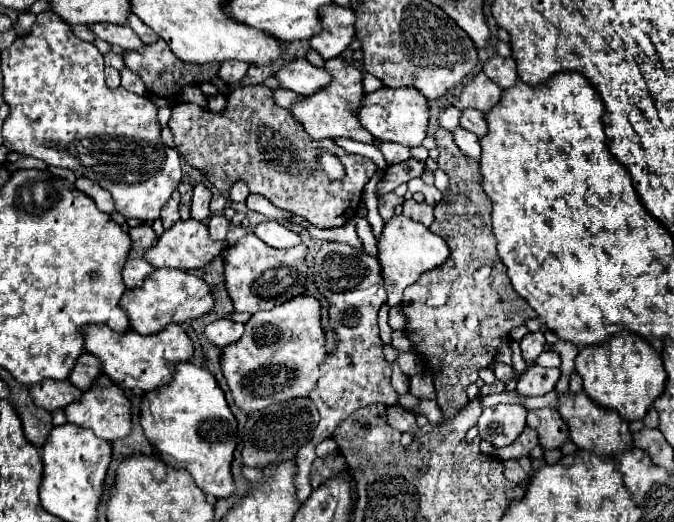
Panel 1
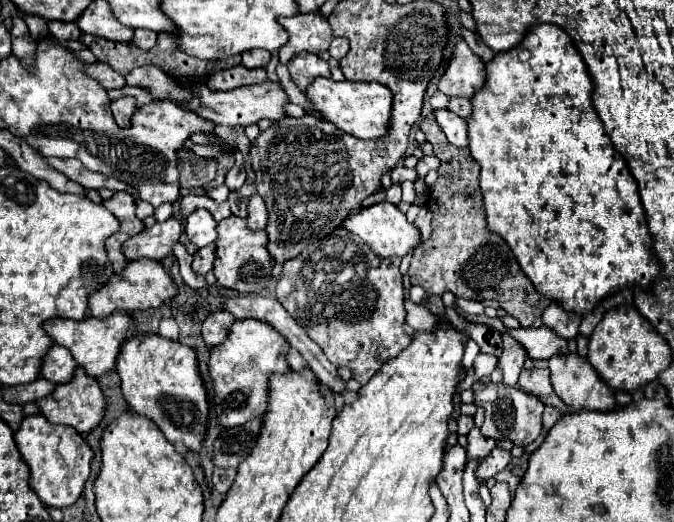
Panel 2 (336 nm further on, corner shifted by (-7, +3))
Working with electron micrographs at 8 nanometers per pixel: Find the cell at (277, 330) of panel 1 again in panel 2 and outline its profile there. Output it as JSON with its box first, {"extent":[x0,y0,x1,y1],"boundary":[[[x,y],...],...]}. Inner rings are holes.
{"extent":[209,318,291,428],"boundary":[[[255,318],[235,320],[227,340],[223,344],[215,346],[211,350],[211,358],[209,358],[209,372],[211,372],[211,378],[215,382],[215,410],[217,410],[221,426],[225,426],[225,428],[241,426],[243,422],[249,422],[251,418],[263,416],[267,412],[267,382],[269,382],[269,376],[291,372],[291,366],[287,362],[287,352],[289,352],[287,338],[281,332],[277,332],[269,322],[255,320]]]}

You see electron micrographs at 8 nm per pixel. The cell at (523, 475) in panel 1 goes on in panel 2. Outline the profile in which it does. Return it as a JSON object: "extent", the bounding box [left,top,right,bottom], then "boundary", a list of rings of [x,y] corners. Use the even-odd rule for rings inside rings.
{"extent":[477,448,511,480],"boundary":[[[493,448],[491,454],[479,464],[479,468],[477,468],[477,478],[487,480],[487,478],[499,474],[501,470],[505,470],[509,464],[511,464],[511,452],[501,450],[501,448]]]}

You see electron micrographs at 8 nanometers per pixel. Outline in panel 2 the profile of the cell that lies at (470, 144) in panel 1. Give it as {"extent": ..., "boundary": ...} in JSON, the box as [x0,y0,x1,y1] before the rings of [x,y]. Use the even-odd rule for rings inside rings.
{"extent":[435,110,467,146],"boundary":[[[435,110],[435,118],[443,128],[447,140],[455,146],[467,146],[467,122],[449,110]]]}

